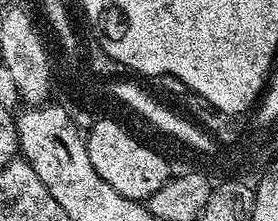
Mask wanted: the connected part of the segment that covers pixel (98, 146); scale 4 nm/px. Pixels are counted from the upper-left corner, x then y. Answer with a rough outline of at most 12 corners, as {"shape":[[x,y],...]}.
{"shape":[[116,119],[85,136],[99,178],[148,201],[169,164]]}

